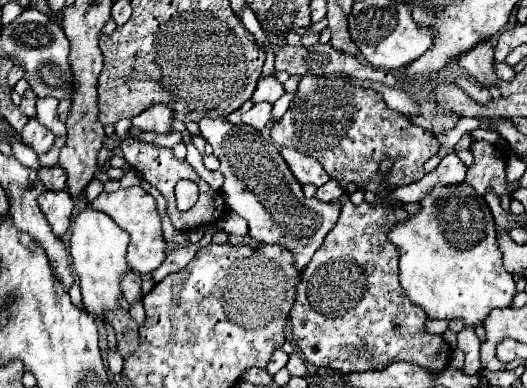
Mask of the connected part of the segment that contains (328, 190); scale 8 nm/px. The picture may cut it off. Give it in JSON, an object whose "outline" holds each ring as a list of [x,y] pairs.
{"outline":[[[328,180],[324,186],[320,186],[316,190],[316,198],[320,198],[322,202],[334,202],[344,194],[344,190],[340,188],[340,184],[336,180]]]}

